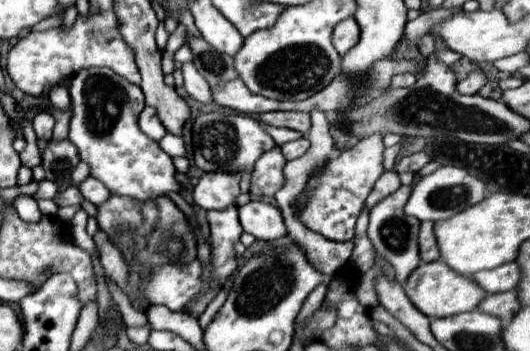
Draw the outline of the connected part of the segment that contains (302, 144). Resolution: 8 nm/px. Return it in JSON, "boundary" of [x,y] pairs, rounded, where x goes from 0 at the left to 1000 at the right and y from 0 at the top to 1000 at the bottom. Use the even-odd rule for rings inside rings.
{"boundary":[[[570,390],[570,396],[558,396],[558,402],[547,402],[547,407],[540,407],[536,419],[532,419],[532,442],[547,459],[547,453],[562,453],[562,447],[570,447],[577,430],[581,430],[581,419],[585,419],[585,402],[577,396],[577,390]]]}

